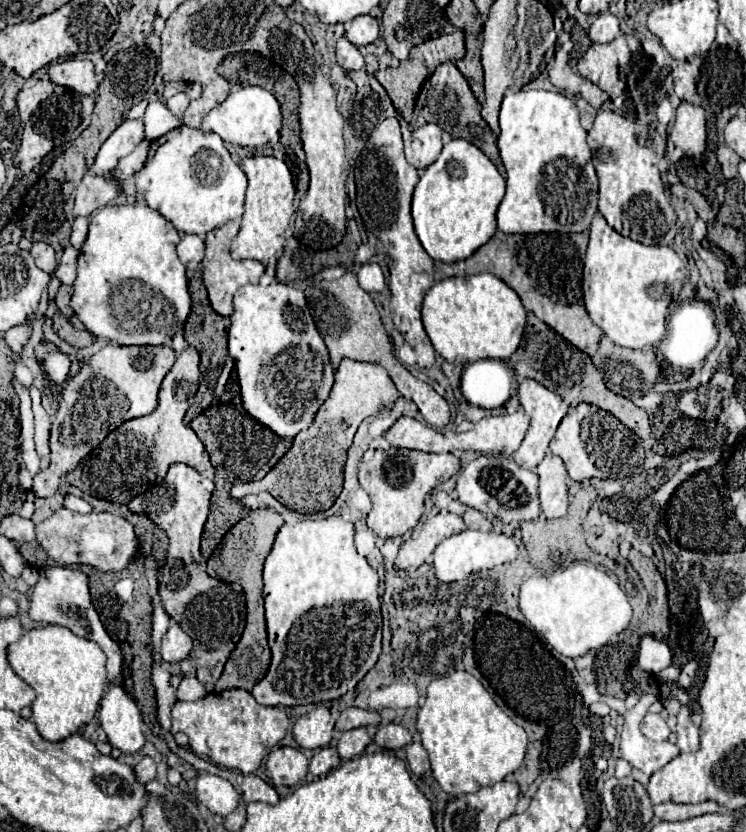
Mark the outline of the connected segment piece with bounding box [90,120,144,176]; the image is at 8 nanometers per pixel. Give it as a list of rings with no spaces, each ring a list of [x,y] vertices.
[[[124,120],[110,138],[102,144],[96,162],[92,164],[92,174],[108,176],[118,168],[120,158],[128,156],[140,142],[144,140],[144,124],[142,120]]]

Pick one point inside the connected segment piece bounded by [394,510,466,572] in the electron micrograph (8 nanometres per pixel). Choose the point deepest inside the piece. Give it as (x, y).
(414, 552)

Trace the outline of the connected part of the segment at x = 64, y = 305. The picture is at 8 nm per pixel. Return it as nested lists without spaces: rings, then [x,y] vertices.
[[[60,286],[60,290],[58,290],[58,294],[56,294],[56,304],[58,304],[58,308],[60,308],[60,312],[68,318],[68,316],[72,316],[72,308],[70,308],[70,296],[72,296],[72,286]]]

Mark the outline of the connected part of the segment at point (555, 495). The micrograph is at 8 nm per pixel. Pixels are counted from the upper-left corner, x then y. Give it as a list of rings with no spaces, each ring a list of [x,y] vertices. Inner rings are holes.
[[[546,454],[536,468],[536,474],[540,476],[540,502],[544,516],[550,520],[564,516],[568,510],[568,472],[564,462],[554,454]]]

